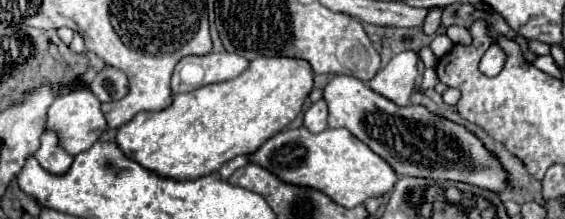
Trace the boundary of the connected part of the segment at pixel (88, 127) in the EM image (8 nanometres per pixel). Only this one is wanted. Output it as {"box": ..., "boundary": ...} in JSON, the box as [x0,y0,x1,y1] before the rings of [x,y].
{"box":[46,88,106,156],"boundary":[[[84,88],[72,90],[70,94],[64,94],[64,96],[56,96],[52,106],[48,108],[46,130],[56,132],[58,144],[70,156],[76,156],[76,154],[88,150],[102,136],[102,132],[106,130],[106,120],[100,112],[100,100],[90,90],[84,90]]]}

